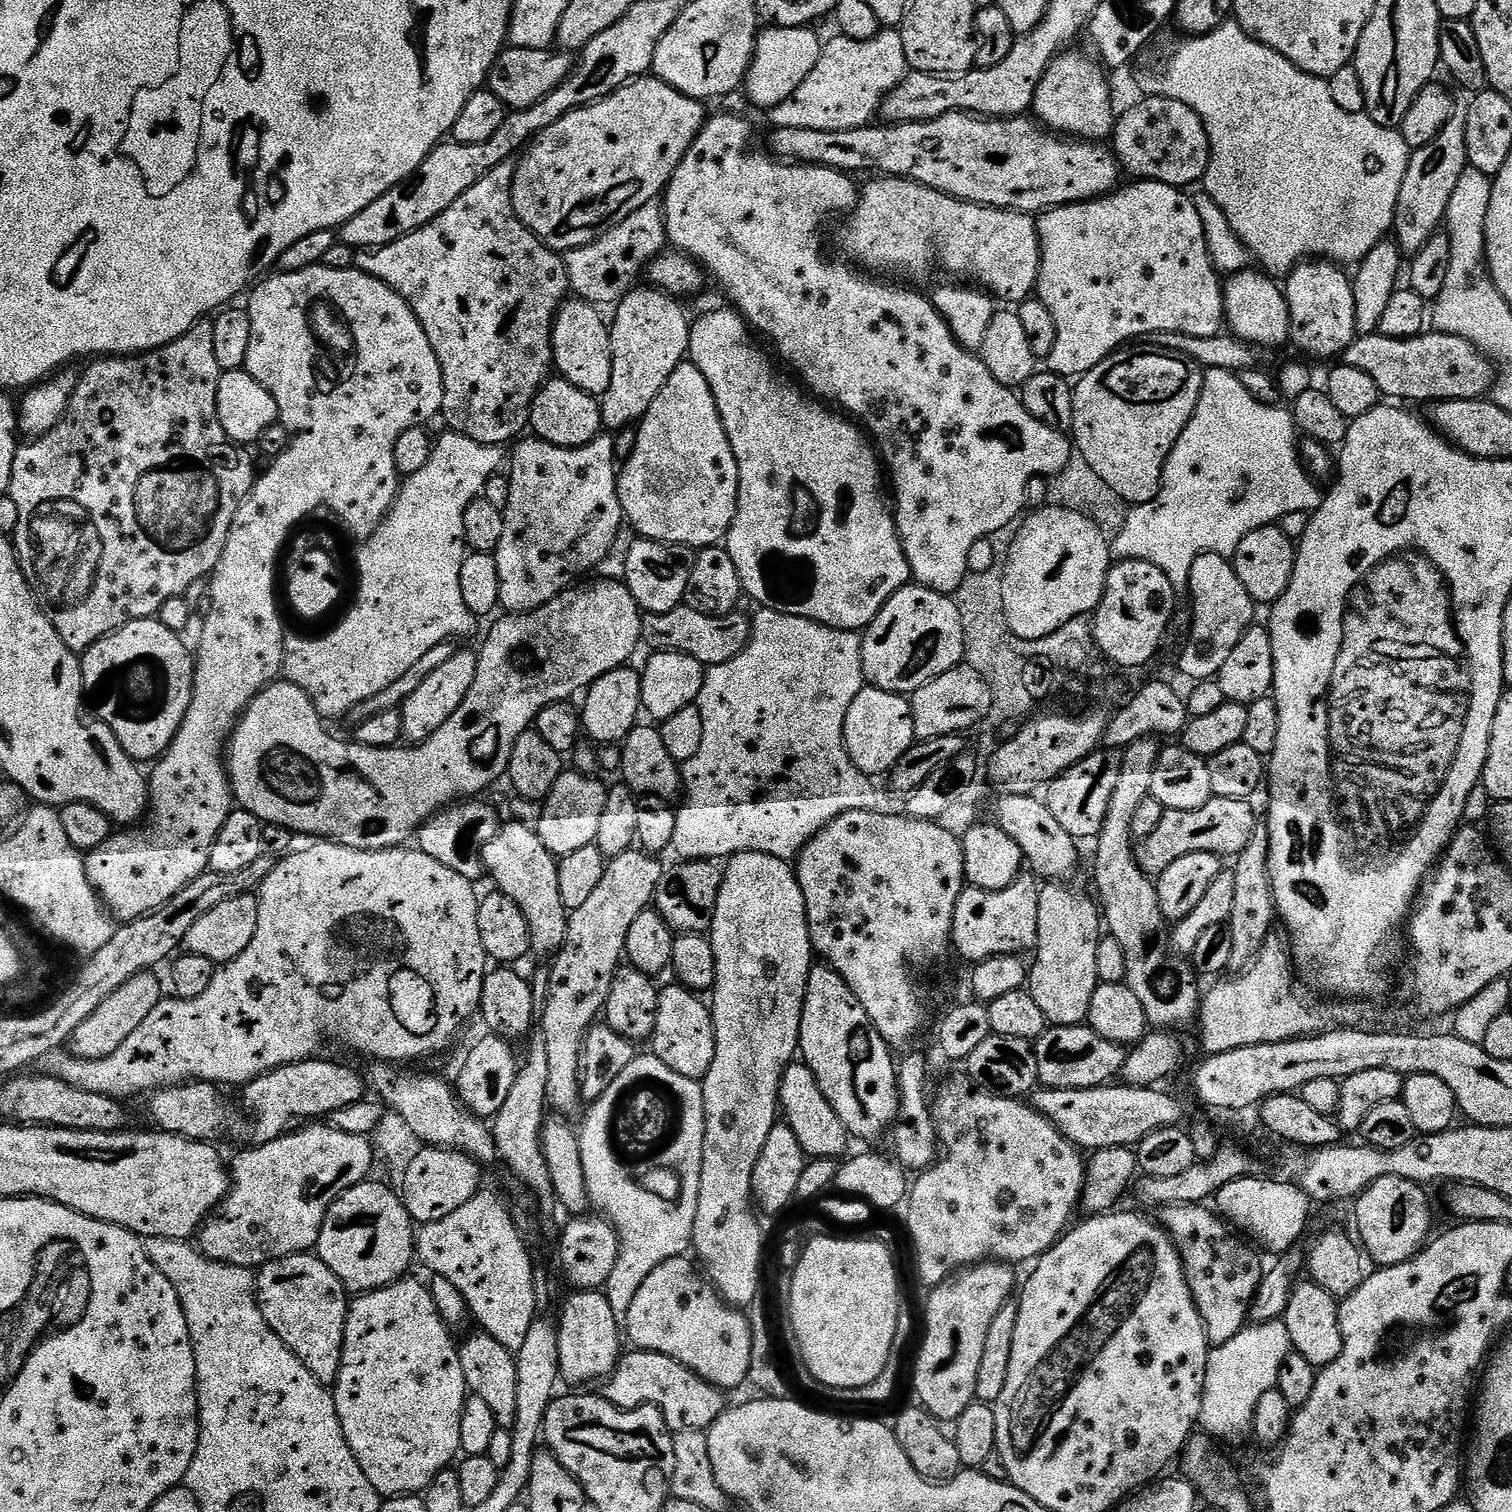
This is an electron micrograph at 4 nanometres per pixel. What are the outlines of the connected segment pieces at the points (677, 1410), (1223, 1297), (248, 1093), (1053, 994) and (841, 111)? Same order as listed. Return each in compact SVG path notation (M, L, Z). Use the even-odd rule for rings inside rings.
M631 1351L621 1355L611 1376L602 1384L604 1399L615 1408L634 1410L644 1404L654 1406L662 1414L668 1431L673 1434L705 1431L726 1410L725 1393L674 1358L657 1352Z
M1179 1204L1161 1208L1158 1223L1178 1250L1190 1294L1204 1320L1209 1345L1219 1346L1230 1342L1230 1338L1238 1335L1249 1323L1248 1311L1260 1279L1264 1277L1265 1269L1260 1268L1257 1249L1245 1243L1208 1206Z
M320 1059L284 1064L280 1068L275 1068L273 1072L254 1078L243 1085L244 1108L252 1115L253 1120L253 1145L268 1144L301 1122L319 1121L334 1114L334 1110L354 1106L358 1101L365 1099L366 1080L361 1073L359 1076L354 1069L347 1068L344 1064Z
M1048 882L1040 890L1036 961L1031 961L1026 991L1038 1002L1052 1026L1074 1028L1083 1025L1088 1018L1090 998L1094 998L1098 986L1102 912L1097 901L1089 896L1071 888L1068 882Z
M881 30L874 38L870 38L866 42L858 42L854 38L846 38L839 34L833 35L832 41L825 43L821 50L821 57L818 60L817 66L807 75L806 80L785 101L780 105L774 105L773 108L767 109L766 116L772 123L773 129L777 128L793 128L794 130L858 130L859 128L867 128L873 123L872 119L877 119L880 107L884 105L885 100L896 91L896 87L908 77L909 66L906 58L906 49L902 47L902 38L899 31L896 30Z

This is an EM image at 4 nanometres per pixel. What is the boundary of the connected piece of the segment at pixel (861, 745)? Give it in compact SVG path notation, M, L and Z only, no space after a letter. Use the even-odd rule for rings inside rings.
M865 686L858 694L858 698L854 698L854 702L850 704L844 727L844 745L854 762L854 766L858 766L858 770L862 770L862 774L879 778L883 772L884 775L891 773L892 767L912 749L915 743L917 743L917 738L914 730L911 699L898 692L887 692L881 688Z

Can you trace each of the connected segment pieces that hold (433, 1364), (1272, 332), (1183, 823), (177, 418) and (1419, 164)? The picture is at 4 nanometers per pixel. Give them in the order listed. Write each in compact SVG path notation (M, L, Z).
M412 1279L395 1280L393 1284L388 1284L384 1288L357 1295L349 1303L340 1373L334 1385L334 1399L340 1425L342 1426L342 1434L350 1446L358 1466L362 1466L362 1474L366 1474L370 1486L374 1486L374 1490L384 1498L423 1493L424 1489L428 1487L428 1483L438 1473L445 1471L451 1465L448 1463L452 1459L454 1459L453 1461L457 1459L460 1452L462 1410L464 1409L464 1401L469 1395L468 1383L462 1374L462 1362L460 1361L460 1350L457 1341L452 1341L452 1336L448 1333L451 1332L449 1325L445 1324L438 1314L438 1306L434 1306L434 1298L429 1285L427 1283L419 1284L418 1281Z
M1240 271L1229 275L1224 289L1224 319L1231 335L1257 349L1280 348L1290 340L1290 310L1285 289L1271 280L1263 271Z
M1217 796L1210 802L1206 802L1206 806L1202 806L1198 810L1167 810L1163 813L1164 817L1153 826L1152 833L1141 844L1139 841L1135 845L1136 861L1139 862L1143 872L1155 878L1164 873L1166 866L1178 862L1178 858L1186 858L1186 854L1205 852L1221 858L1227 858L1227 856L1228 858L1235 858L1242 850L1246 850L1246 842L1250 842L1250 838L1258 831L1256 812L1251 808L1252 806L1247 800Z
M211 319L199 320L189 332L182 334L182 338L152 352L96 358L89 364L92 365L84 373L79 373L64 417L43 436L17 447L14 474L8 487L13 502L18 506L18 526L14 533L16 559L20 561L28 586L54 630L58 630L62 642L66 642L70 651L77 654L87 652L90 645L97 644L103 636L111 636L125 624L155 617L162 602L188 594L203 576L204 579L211 577L222 558L236 511L248 497L254 483L252 456L248 453L251 451L232 443L218 418L218 382L222 373L218 358L214 358L214 326Z
M1453 115L1448 125L1426 146L1415 149L1408 157L1408 169L1402 178L1402 190L1398 190L1398 202L1396 203L1396 213L1392 219L1392 232L1394 242L1400 247L1401 253L1405 257L1411 258L1430 242L1441 231L1440 223L1449 215L1448 207L1453 207L1460 191L1460 179L1462 174L1470 167L1468 155L1466 154L1466 126L1464 125L1463 115Z

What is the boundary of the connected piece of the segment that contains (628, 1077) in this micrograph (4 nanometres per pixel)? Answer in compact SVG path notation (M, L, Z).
M638 1054L610 1082L606 1094L591 1101L584 1125L579 1125L578 1139L582 1154L582 1170L586 1174L588 1199L604 1207L603 1215L616 1226L620 1235L620 1256L604 1287L614 1311L616 1324L628 1321L630 1304L638 1288L652 1270L662 1262L684 1256L692 1248L694 1214L698 1214L698 1190L702 1182L702 1150L704 1149L704 1089L701 1081L674 1074L666 1062L651 1054Z

